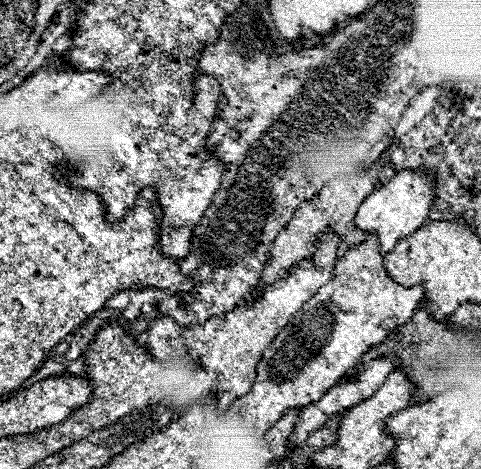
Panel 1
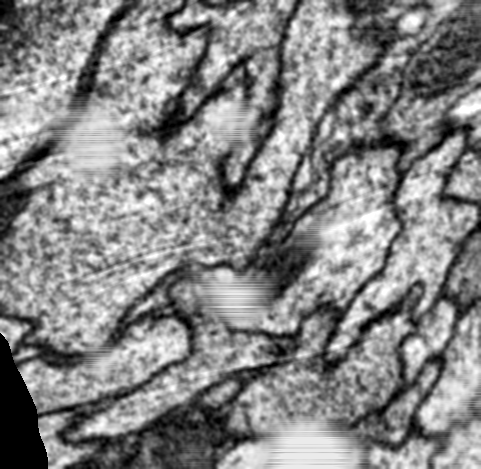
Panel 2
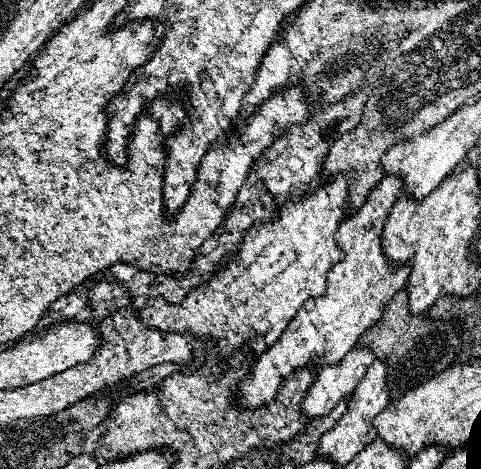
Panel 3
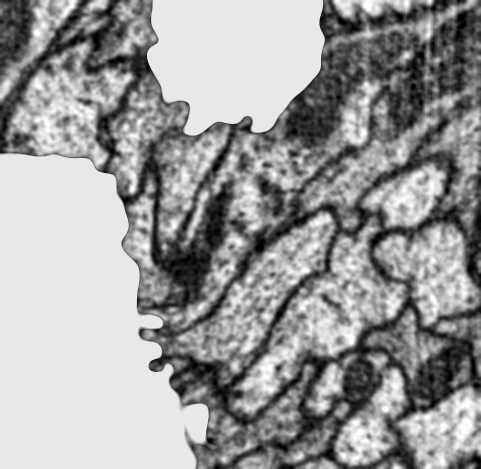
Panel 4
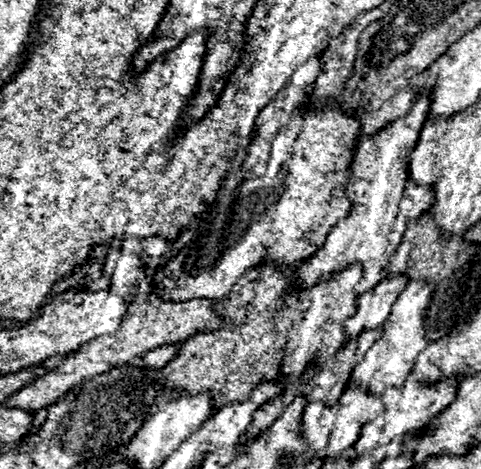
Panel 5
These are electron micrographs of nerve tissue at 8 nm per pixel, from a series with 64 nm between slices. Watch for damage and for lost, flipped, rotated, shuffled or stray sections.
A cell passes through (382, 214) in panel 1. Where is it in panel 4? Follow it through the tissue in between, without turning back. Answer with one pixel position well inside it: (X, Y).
(404, 201)

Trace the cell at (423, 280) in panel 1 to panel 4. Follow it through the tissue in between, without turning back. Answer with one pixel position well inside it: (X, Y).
(434, 265)

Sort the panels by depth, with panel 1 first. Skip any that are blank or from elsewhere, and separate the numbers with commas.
1, 4, 3, 2, 5

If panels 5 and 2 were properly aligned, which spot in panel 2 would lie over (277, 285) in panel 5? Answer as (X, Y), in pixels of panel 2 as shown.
(343, 313)

